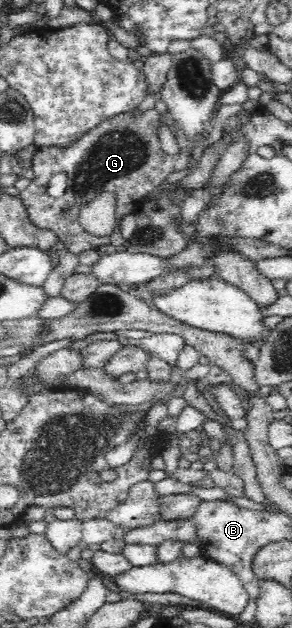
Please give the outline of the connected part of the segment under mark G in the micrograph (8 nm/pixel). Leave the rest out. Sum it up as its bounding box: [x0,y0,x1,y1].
[18,108,191,255]

